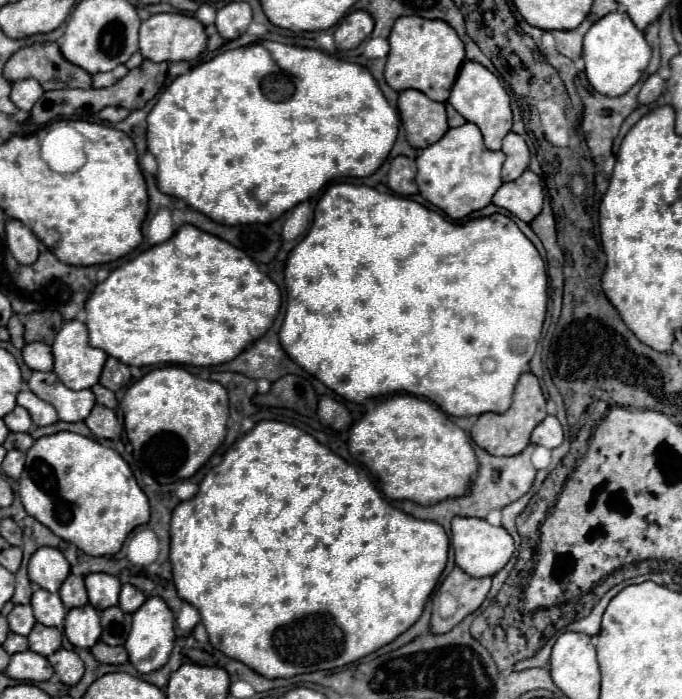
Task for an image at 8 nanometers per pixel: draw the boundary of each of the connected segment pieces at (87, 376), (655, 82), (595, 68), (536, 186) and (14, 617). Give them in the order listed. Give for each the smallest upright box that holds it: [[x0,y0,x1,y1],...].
[[52,320,106,390],[638,74,664,104],[584,12,650,96],[492,170,543,224],[8,606,36,636]]

